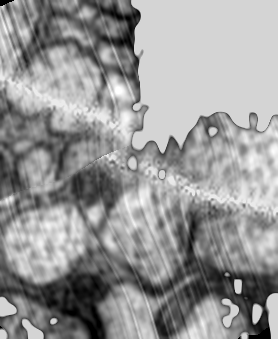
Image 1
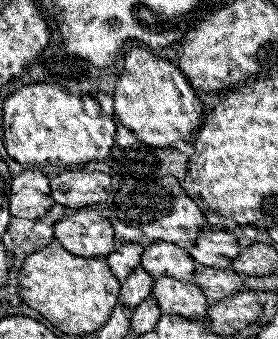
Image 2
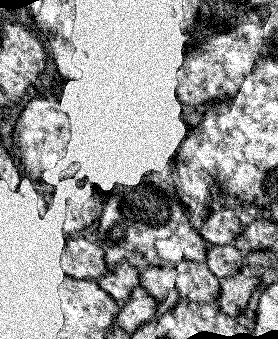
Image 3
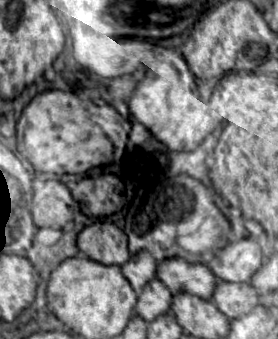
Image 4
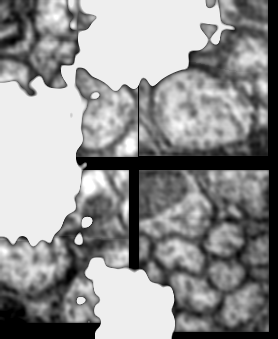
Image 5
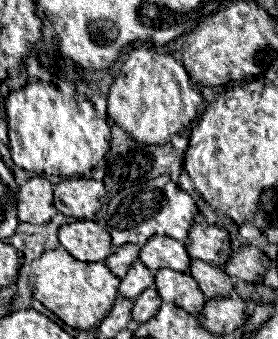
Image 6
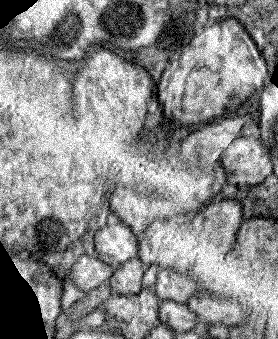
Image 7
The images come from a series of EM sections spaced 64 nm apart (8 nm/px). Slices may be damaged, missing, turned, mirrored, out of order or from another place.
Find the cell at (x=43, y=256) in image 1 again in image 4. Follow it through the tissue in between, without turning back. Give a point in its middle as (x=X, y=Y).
(x=64, y=135)

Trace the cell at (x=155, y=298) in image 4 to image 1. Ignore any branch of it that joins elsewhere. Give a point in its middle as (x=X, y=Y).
(x=121, y=56)

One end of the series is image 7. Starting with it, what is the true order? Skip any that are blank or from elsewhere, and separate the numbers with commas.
7, 6, 2, 5, 4, 3, 1

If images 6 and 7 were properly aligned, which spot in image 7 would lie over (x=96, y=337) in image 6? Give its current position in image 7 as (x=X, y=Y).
(x=249, y=314)

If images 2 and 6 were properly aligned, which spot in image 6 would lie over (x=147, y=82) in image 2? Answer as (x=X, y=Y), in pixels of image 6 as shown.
(x=146, y=80)

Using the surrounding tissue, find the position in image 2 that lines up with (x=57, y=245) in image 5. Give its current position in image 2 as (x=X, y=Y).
(x=186, y=97)

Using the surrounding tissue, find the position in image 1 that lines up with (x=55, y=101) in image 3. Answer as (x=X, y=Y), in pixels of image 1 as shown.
(x=65, y=277)

